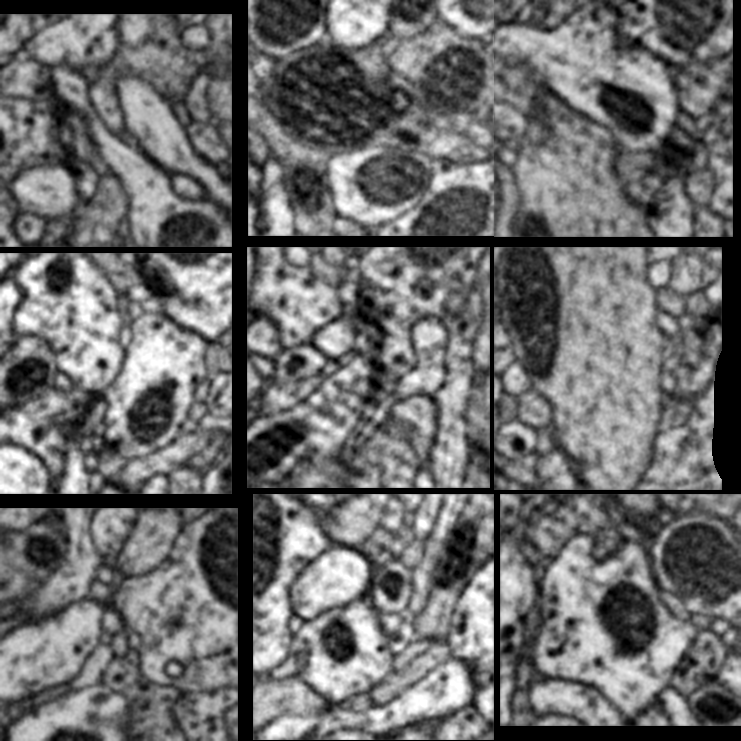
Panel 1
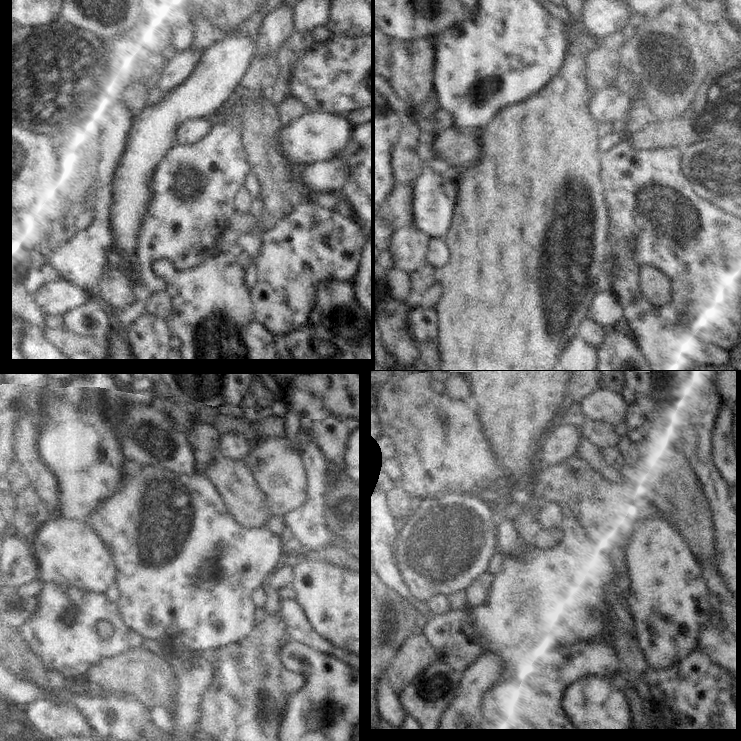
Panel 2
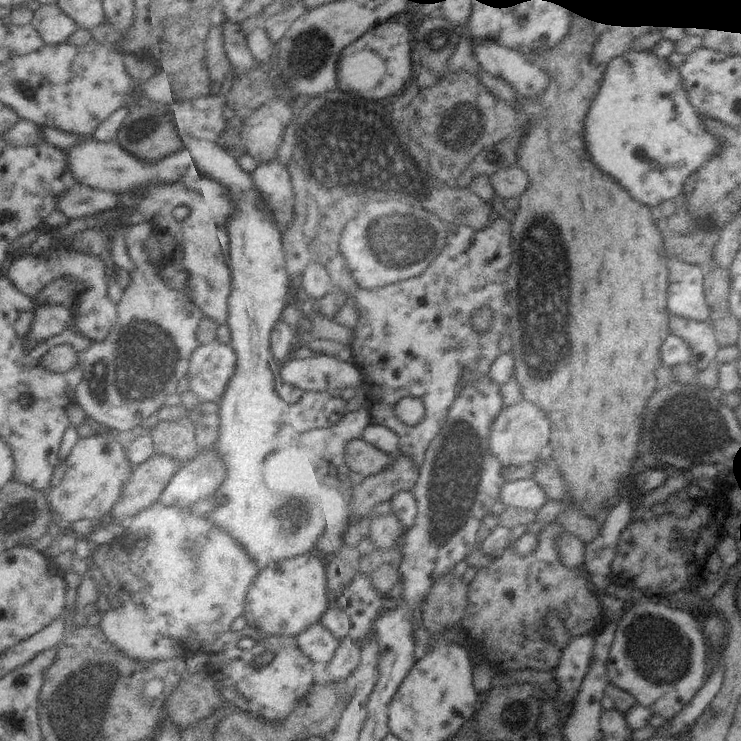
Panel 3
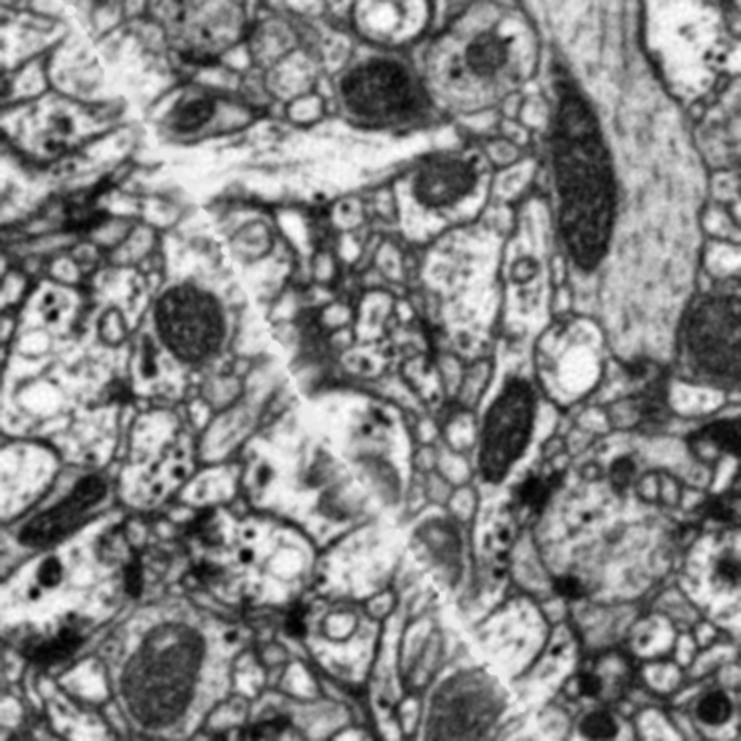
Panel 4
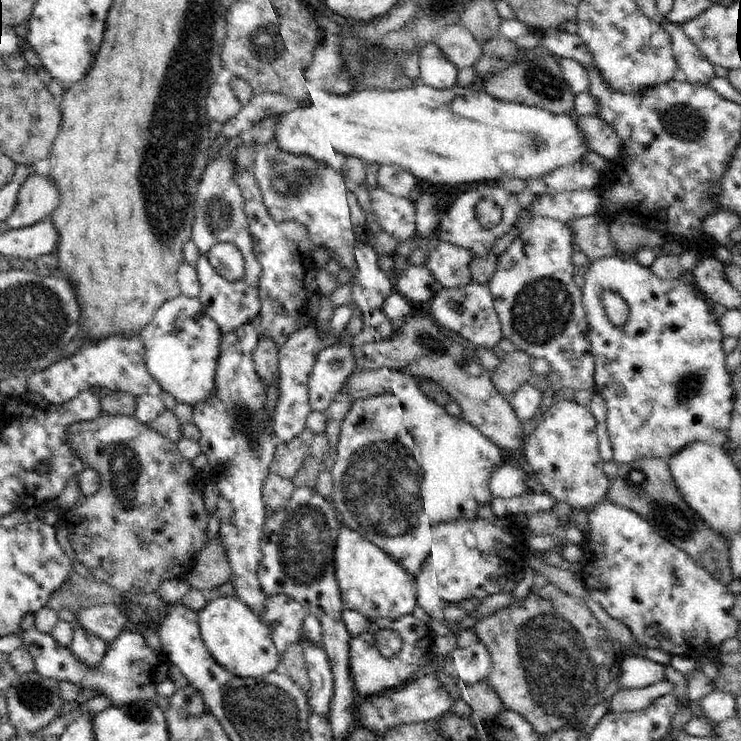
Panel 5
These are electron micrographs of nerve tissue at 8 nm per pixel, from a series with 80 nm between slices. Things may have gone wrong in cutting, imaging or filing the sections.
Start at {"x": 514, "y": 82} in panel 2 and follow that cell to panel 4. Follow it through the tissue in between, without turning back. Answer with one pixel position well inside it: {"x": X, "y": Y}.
{"x": 684, "y": 33}

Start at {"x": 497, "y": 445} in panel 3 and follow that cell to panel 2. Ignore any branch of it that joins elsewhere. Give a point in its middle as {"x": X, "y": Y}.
{"x": 579, "y": 360}

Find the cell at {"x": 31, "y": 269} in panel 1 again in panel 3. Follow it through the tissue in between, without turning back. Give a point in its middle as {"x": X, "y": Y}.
{"x": 93, "y": 315}

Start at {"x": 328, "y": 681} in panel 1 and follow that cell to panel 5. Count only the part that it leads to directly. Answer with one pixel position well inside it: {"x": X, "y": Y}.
{"x": 373, "y": 674}

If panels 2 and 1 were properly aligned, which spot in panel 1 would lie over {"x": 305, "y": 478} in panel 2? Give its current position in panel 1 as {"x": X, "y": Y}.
{"x": 90, "y": 522}

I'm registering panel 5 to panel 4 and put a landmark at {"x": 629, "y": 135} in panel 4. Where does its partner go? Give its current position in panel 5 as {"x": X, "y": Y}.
{"x": 122, "y": 124}

